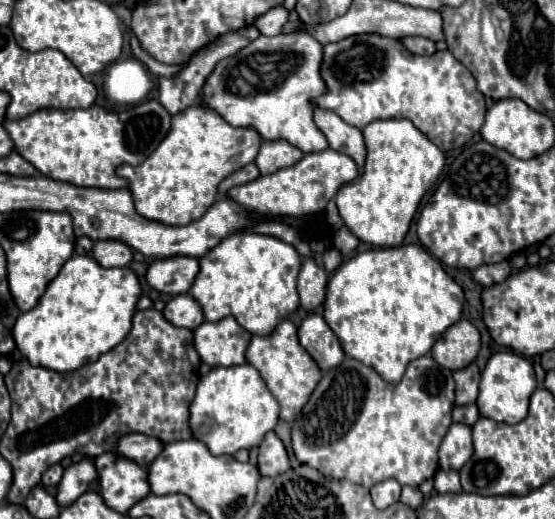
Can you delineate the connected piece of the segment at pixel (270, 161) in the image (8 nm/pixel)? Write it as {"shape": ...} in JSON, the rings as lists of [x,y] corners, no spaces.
{"shape":[[[275,139],[275,141],[265,141],[259,149],[259,155],[255,159],[255,165],[259,167],[261,175],[271,175],[283,167],[295,165],[303,153],[287,143],[285,139]]]}

